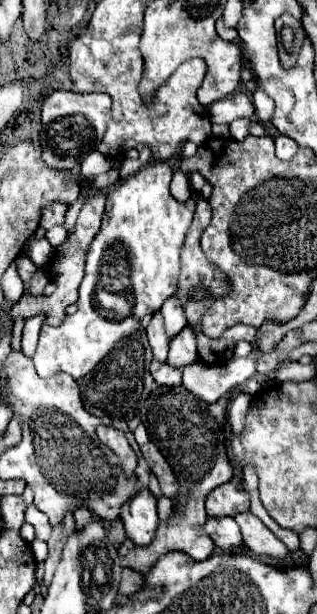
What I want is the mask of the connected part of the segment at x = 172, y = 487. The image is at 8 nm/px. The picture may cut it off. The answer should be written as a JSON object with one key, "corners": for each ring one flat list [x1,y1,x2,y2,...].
{"corners":[[146,443,146,445,142,447,142,455,144,455,144,459,148,461,150,469,154,471,154,475,158,477,158,483,160,483,160,491,162,491,162,495,174,499,176,493,178,493,178,485,176,485,176,477,174,477,170,465,166,463,164,455,156,449,154,443]]}

